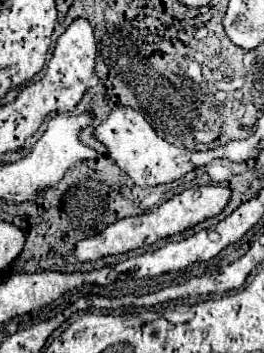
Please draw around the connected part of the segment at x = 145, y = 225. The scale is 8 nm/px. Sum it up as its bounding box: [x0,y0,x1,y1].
[74,186,230,262]

